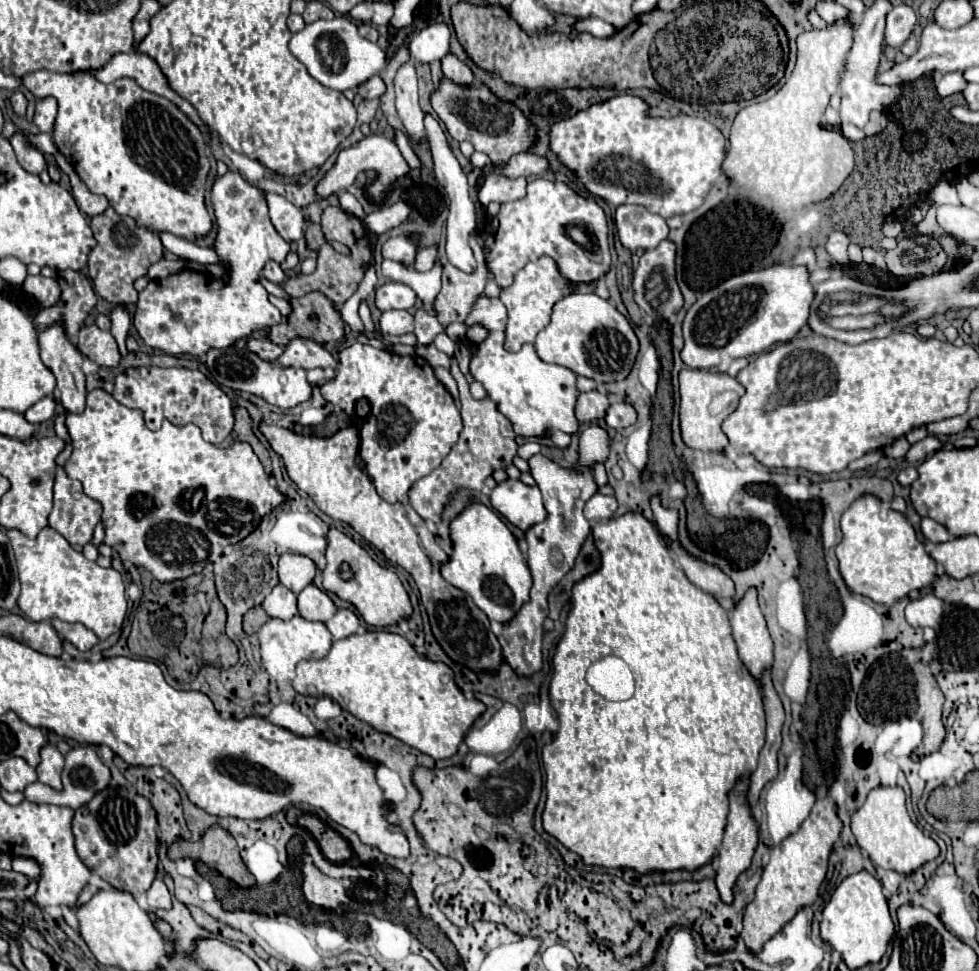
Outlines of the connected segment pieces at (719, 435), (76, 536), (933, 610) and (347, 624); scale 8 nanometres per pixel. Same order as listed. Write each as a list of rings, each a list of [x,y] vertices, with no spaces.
[[[682,370],[680,372],[680,426],[682,438],[686,446],[716,452],[728,446],[728,438],[722,432],[722,422],[728,418],[730,412],[736,410],[740,396],[744,396],[744,386],[722,372],[708,372],[708,370]]]
[[[56,468],[54,508],[50,512],[50,528],[60,532],[72,546],[90,542],[94,526],[100,522],[102,504],[82,492],[82,484],[66,476],[64,468]]]
[[[926,594],[924,598],[912,600],[906,606],[906,620],[914,628],[938,626],[940,618],[942,618],[942,600],[938,600],[934,594]]]
[[[342,608],[334,614],[334,618],[330,618],[326,622],[326,626],[334,638],[346,638],[346,636],[356,634],[360,630],[360,620],[352,610]]]

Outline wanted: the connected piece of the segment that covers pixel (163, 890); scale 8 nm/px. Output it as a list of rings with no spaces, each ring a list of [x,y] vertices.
[[[160,876],[152,882],[152,886],[150,886],[150,890],[148,890],[148,904],[150,904],[152,908],[166,908],[166,910],[172,908],[170,892],[168,892],[168,888],[166,888],[166,884],[162,882]]]

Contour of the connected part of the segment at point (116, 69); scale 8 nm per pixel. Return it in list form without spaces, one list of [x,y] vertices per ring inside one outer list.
[[[132,50],[132,52],[126,52],[126,54],[116,54],[104,68],[100,70],[94,70],[92,72],[98,80],[102,82],[114,82],[118,78],[132,78],[136,80],[144,90],[148,92],[154,92],[158,96],[164,96],[168,98],[170,102],[174,102],[194,124],[202,126],[204,128],[204,122],[198,118],[198,112],[194,110],[194,106],[190,102],[186,102],[184,98],[180,98],[168,84],[166,76],[162,74],[162,70],[158,68],[158,64],[146,56],[144,52],[138,52],[138,50]]]

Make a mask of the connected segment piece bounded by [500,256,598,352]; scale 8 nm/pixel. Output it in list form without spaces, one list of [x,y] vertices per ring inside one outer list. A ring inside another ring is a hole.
[[[548,256],[538,258],[536,262],[528,262],[522,270],[518,270],[514,274],[514,282],[508,288],[502,288],[500,292],[500,300],[504,302],[504,306],[508,308],[508,328],[506,328],[506,350],[510,352],[518,352],[522,344],[526,342],[534,342],[536,334],[546,328],[546,324],[550,322],[552,316],[552,306],[574,292],[582,292],[582,294],[594,294],[596,292],[598,282],[590,282],[590,284],[570,284],[570,280],[566,280],[560,272],[558,272],[558,264],[554,264],[554,260],[550,260]]]

